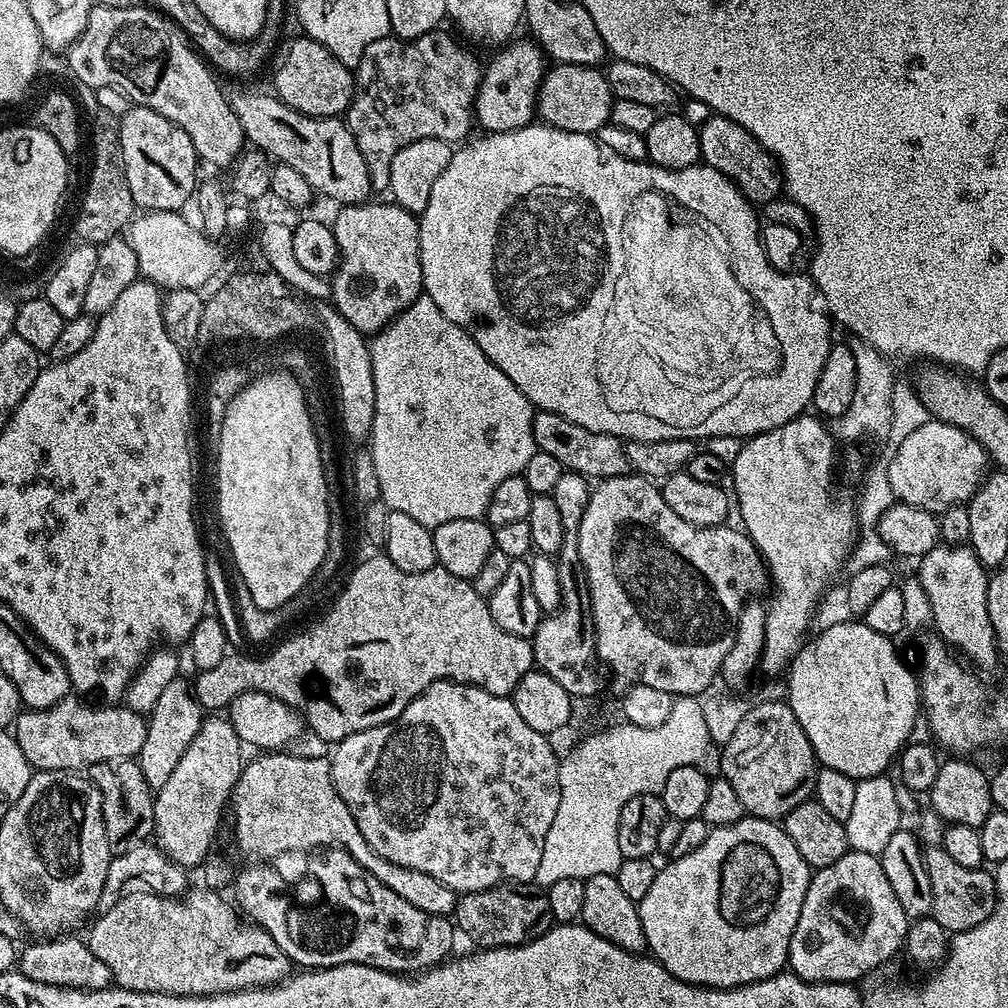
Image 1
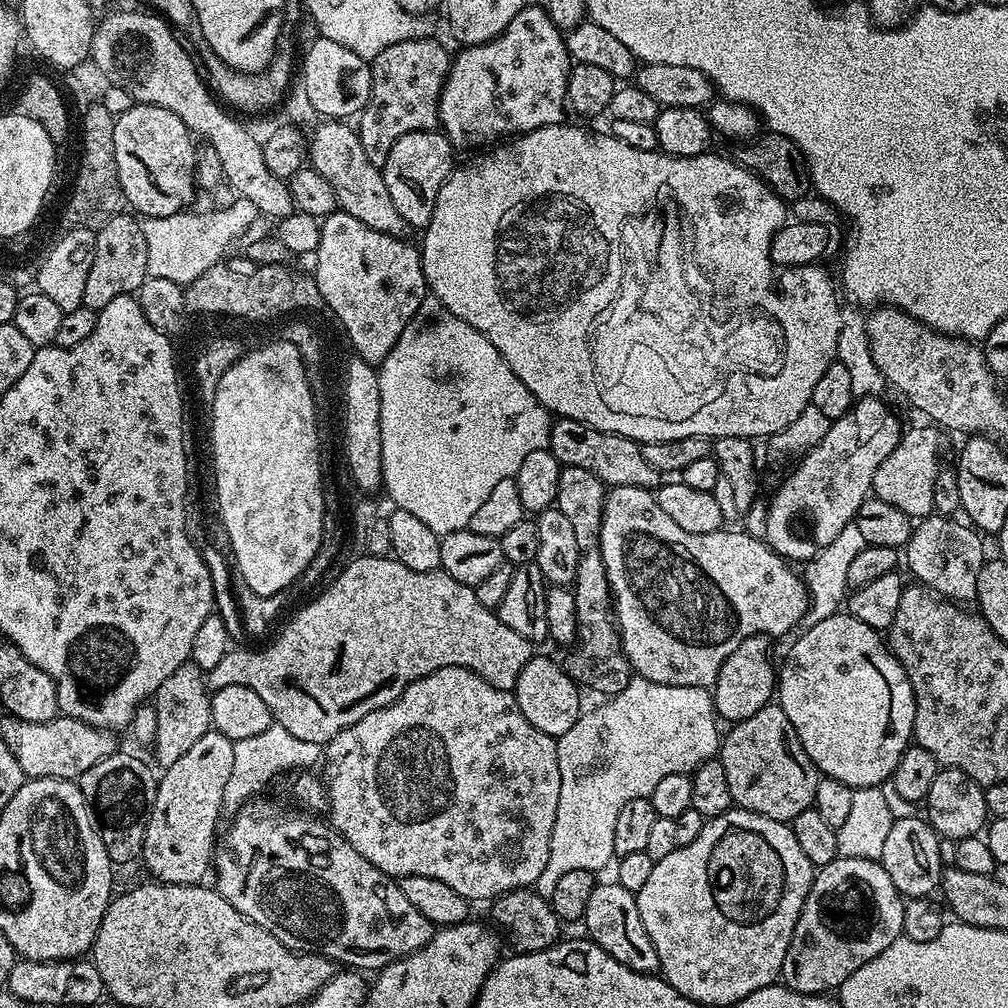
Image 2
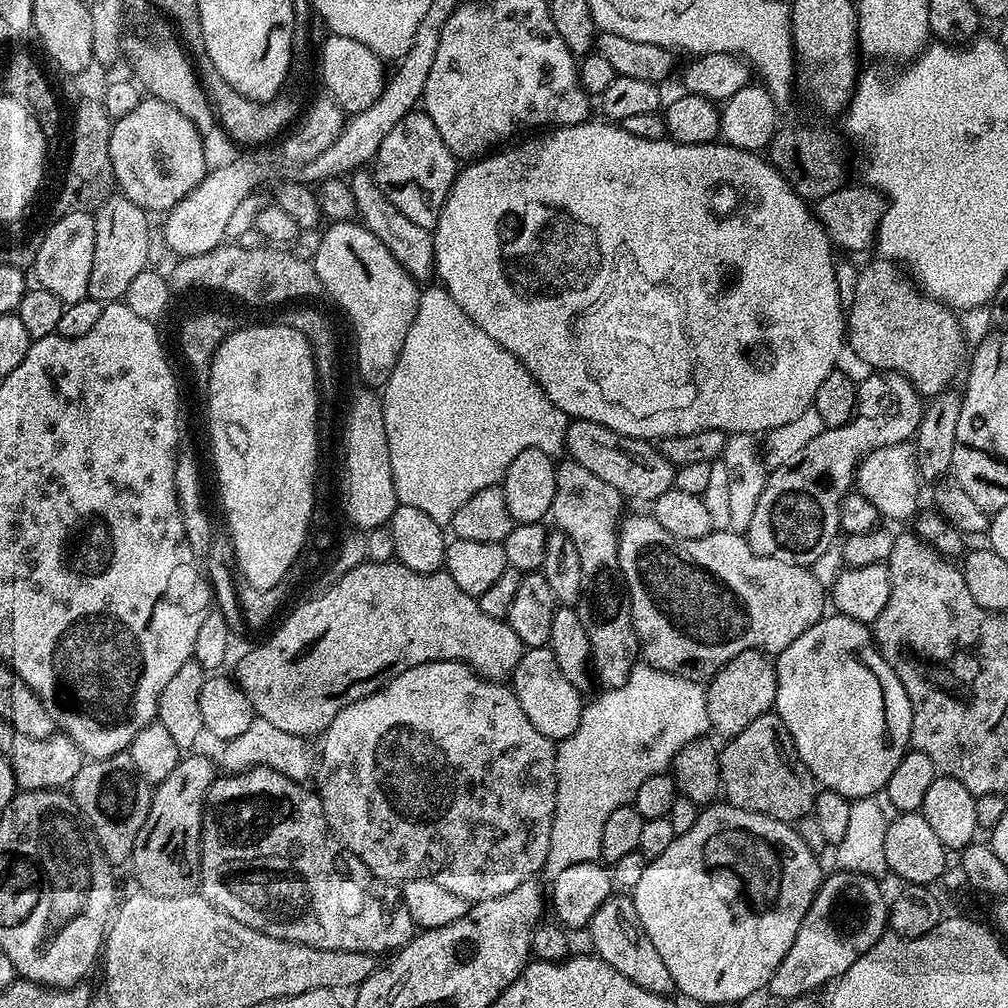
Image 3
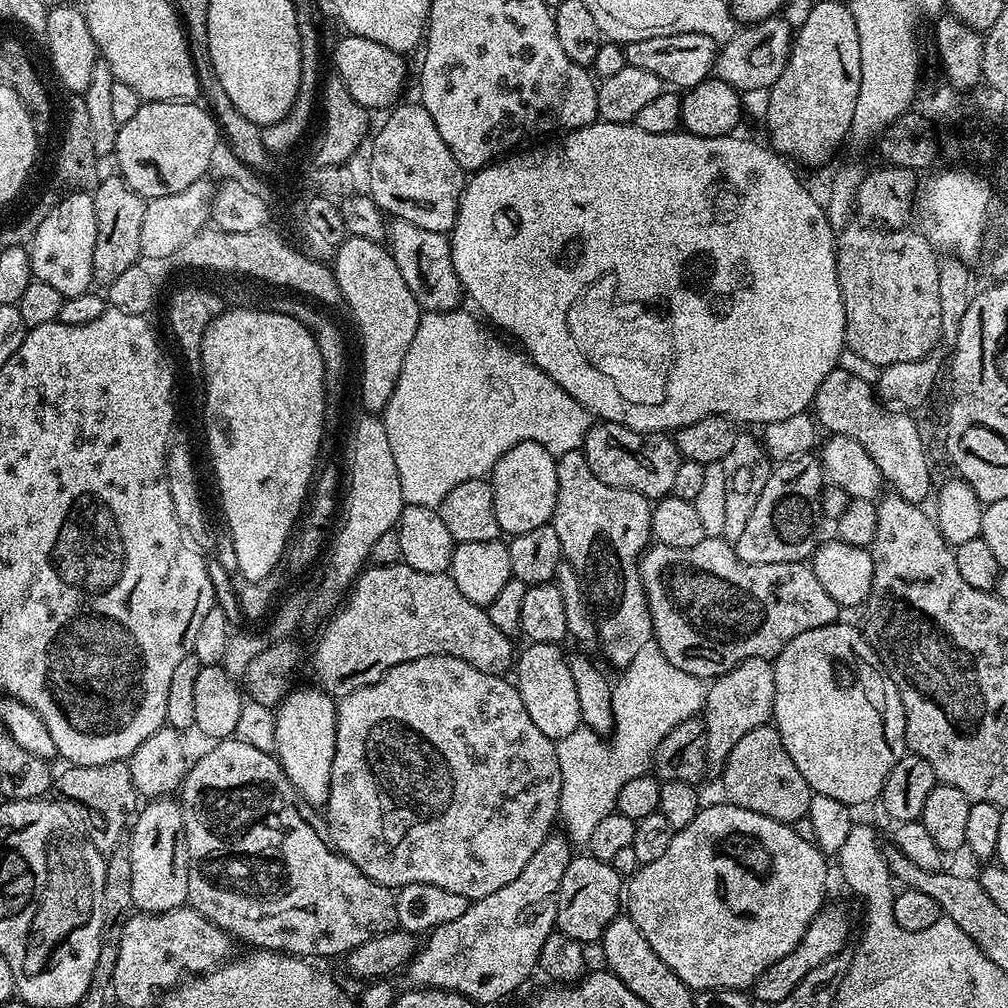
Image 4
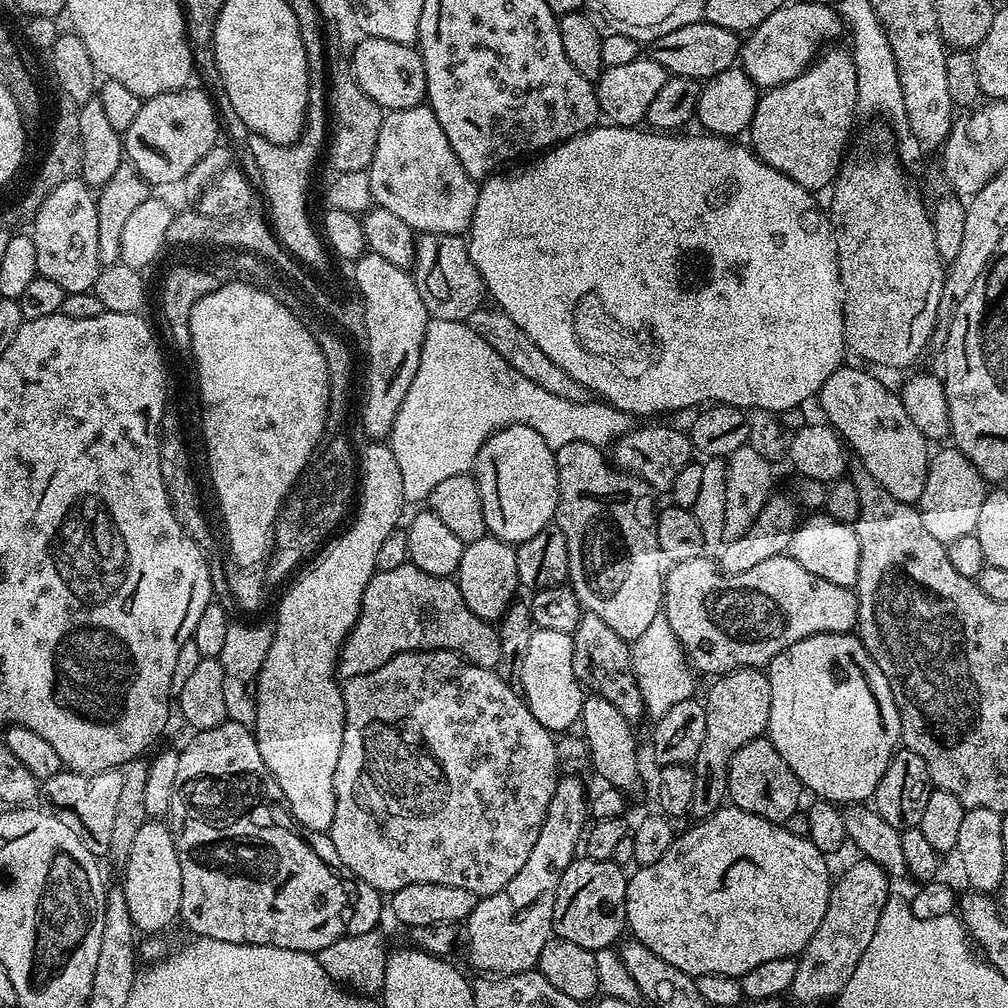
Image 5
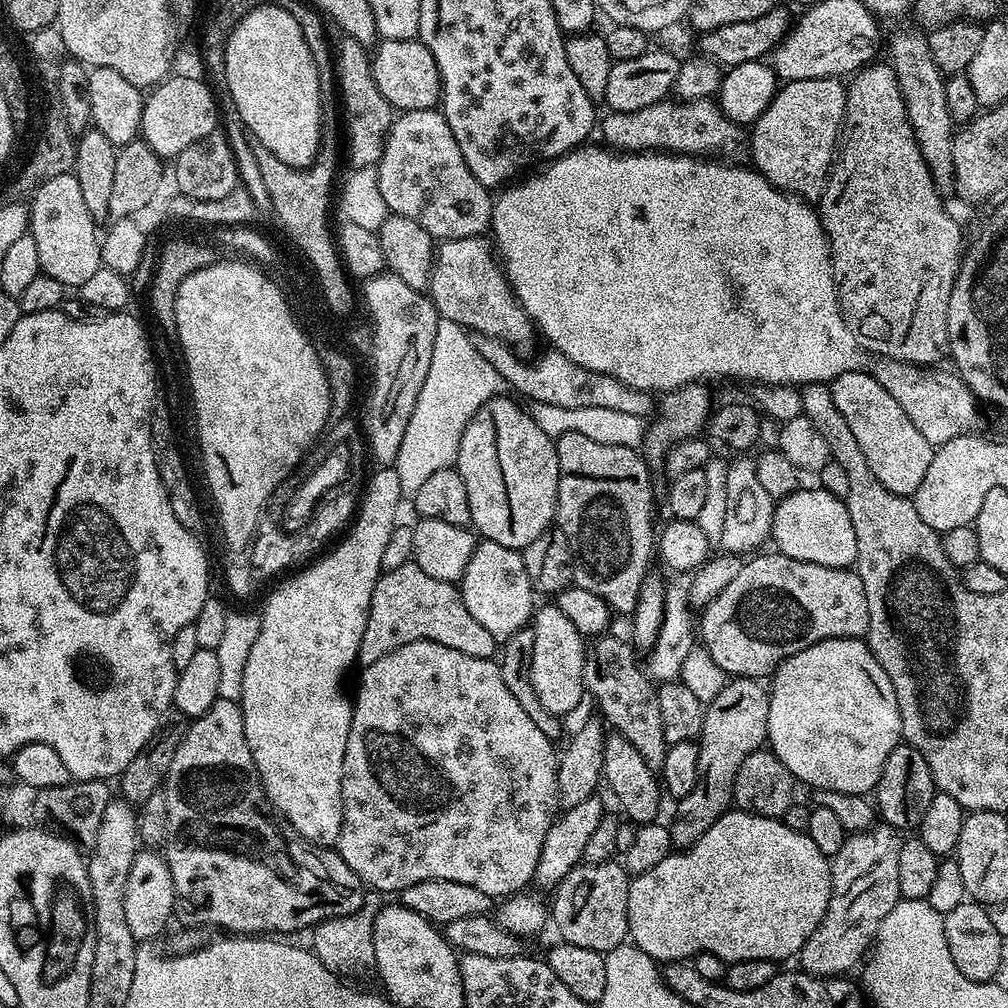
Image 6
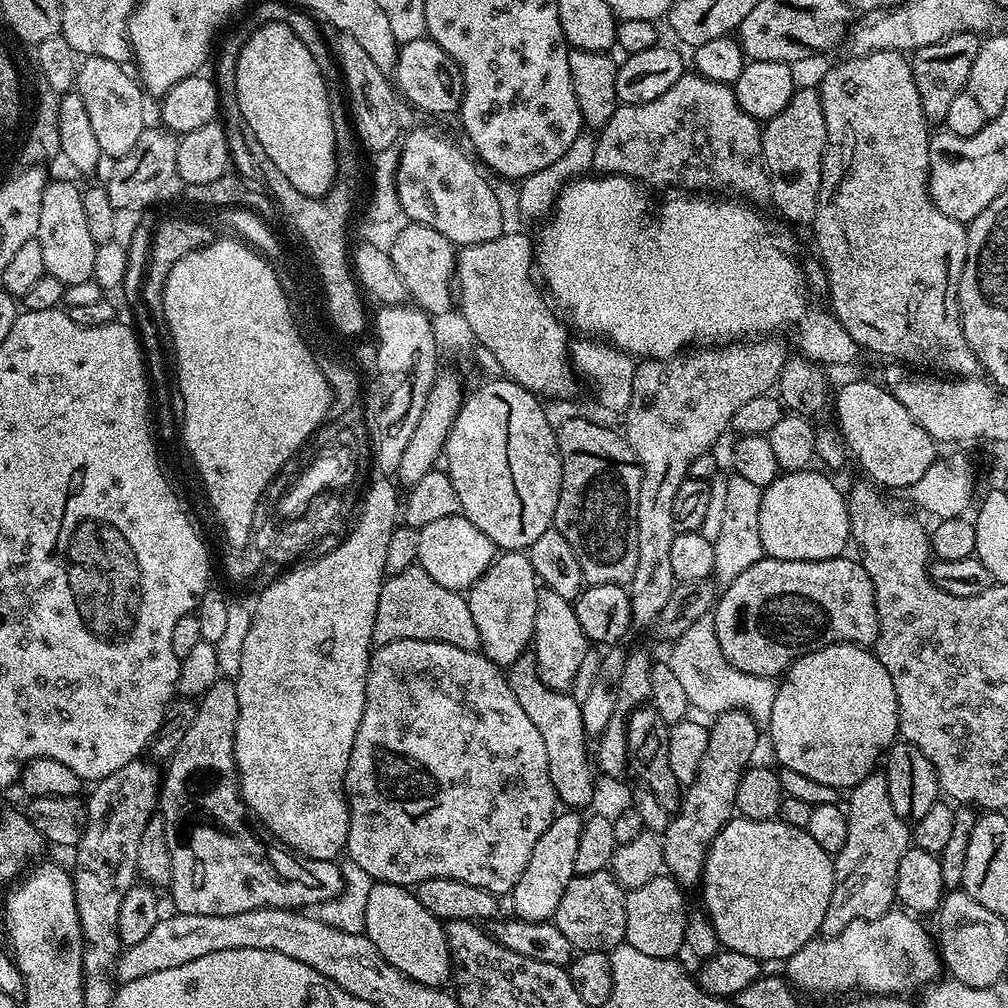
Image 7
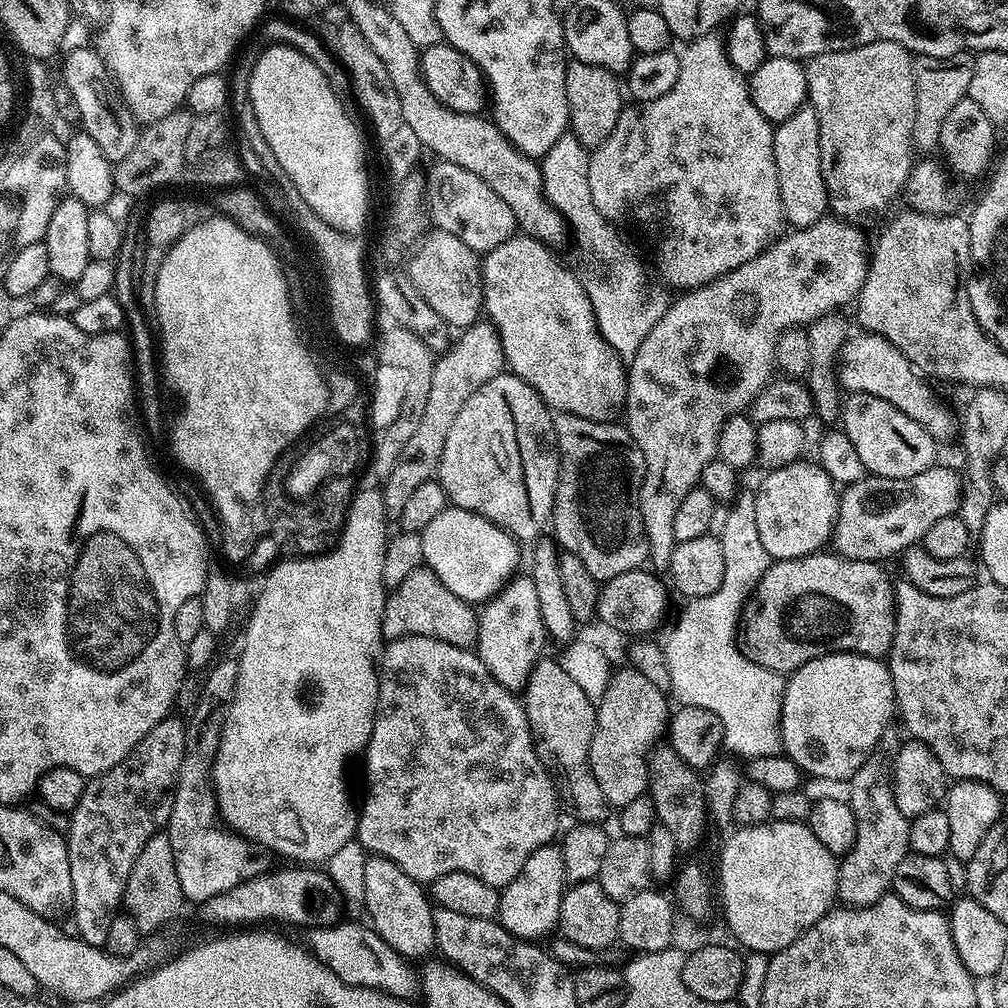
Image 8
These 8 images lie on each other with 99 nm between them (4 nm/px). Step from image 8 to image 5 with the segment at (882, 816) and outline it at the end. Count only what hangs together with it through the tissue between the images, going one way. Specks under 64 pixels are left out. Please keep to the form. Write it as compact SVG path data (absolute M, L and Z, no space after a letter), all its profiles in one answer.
M856 858L856 861L841 874L840 881L832 884L826 914L822 914L822 926L814 930L814 938L810 938L810 942L802 949L796 960L790 996L793 996L798 1003L820 1004L823 1000L831 1002L839 996L846 982L850 982L866 946L870 946L870 938L874 938L874 930L878 930L878 918L882 918L882 910L890 895L888 884L890 884L890 877L885 874L882 866L863 858Z

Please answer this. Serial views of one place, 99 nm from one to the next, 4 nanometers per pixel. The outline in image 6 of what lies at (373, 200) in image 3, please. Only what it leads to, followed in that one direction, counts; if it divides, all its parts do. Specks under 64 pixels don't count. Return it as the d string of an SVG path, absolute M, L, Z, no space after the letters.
M484 236L443 241L436 248L426 292L443 319L458 322L473 333L501 340L516 350L531 342L532 332L534 336L532 320L517 302L493 245Z

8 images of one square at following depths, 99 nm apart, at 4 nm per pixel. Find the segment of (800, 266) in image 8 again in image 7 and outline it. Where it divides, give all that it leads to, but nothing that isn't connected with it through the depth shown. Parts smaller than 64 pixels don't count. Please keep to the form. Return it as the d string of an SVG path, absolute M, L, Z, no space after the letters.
M756 338L751 342L700 346L668 360L644 358L635 365L633 393L630 394L627 411L622 416L622 435L634 450L636 462L642 470L642 482L638 486L638 562L630 577L633 629L651 629L659 618L662 606L666 605L671 592L678 585L670 563L670 546L677 534L674 526L674 498L678 494L678 486L689 479L689 468L694 458L711 453L716 448L716 439L724 431L729 431L738 406L746 406L750 398L771 393L777 387L785 359L786 351L776 338Z

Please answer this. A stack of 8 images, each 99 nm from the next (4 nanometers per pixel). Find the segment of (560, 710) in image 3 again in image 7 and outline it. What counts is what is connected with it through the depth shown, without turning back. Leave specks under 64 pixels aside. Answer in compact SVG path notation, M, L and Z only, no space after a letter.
M541 587L538 594L538 610L534 614L534 663L541 680L551 688L568 690L576 683L578 666L590 651L588 635L578 622L578 614L573 601L562 598L548 587Z

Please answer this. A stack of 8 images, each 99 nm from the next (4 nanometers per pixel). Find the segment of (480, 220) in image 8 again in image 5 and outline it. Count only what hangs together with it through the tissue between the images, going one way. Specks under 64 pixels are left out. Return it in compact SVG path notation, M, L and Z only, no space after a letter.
M427 103L385 115L374 158L366 171L373 201L390 214L398 214L417 233L458 236L472 227L480 189L477 181L462 170L446 130L438 126L438 118Z

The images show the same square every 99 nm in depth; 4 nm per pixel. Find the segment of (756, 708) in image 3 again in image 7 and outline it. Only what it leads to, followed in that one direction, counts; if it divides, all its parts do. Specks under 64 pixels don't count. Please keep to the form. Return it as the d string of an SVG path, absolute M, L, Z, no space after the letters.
M731 708L728 712L719 713L713 720L716 721L711 721L708 729L702 766L698 766L698 774L694 782L687 785L678 811L664 825L662 831L664 863L667 871L681 886L701 883L712 840L733 819L738 798L738 782L742 782L745 772L753 763L752 751L756 748L757 721L742 709Z

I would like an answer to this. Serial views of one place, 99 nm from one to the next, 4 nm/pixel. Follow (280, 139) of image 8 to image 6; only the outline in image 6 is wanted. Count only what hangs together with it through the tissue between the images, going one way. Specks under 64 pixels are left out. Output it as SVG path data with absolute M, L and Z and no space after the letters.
M275 2L250 9L228 35L226 45L226 74L229 92L247 134L254 135L274 158L286 162L291 168L307 168L320 150L321 104L318 68L292 14L282 10Z

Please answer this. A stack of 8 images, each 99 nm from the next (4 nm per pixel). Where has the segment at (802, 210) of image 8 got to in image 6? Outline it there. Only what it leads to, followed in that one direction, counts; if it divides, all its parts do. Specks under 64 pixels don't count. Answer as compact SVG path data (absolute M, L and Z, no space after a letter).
M835 76L790 80L777 87L776 97L750 128L751 163L756 171L790 196L819 201L838 152L847 97L845 81Z

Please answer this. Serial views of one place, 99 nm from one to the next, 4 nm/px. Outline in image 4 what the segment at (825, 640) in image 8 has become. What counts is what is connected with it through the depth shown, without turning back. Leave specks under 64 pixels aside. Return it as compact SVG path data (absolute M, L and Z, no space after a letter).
M706 538L698 546L685 548L653 543L640 557L640 577L650 606L654 642L678 670L686 670L686 674L694 674L705 682L729 672L744 660L775 658L790 638L837 623L842 615L840 604L826 594L807 563L744 564L733 545L721 538Z

